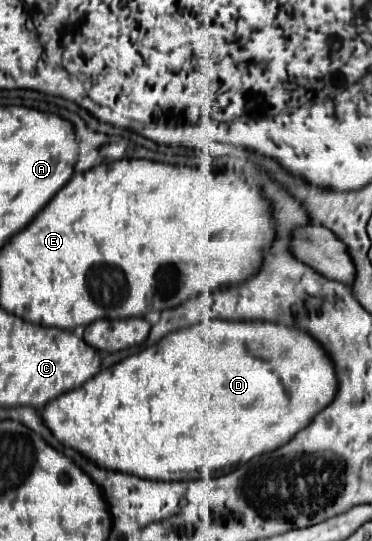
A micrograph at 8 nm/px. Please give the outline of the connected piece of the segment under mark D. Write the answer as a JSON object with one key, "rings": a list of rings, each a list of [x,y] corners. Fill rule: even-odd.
{"rings":[[[204,320],[190,328],[182,328],[170,332],[154,346],[144,348],[138,354],[124,358],[122,362],[100,370],[92,380],[82,384],[80,388],[58,396],[48,402],[44,408],[44,422],[52,430],[52,434],[64,444],[80,450],[84,456],[94,460],[102,468],[120,470],[126,474],[134,474],[148,480],[194,480],[194,478],[216,478],[220,474],[228,474],[238,464],[248,462],[254,456],[274,452],[282,444],[286,444],[300,428],[312,422],[316,412],[322,412],[336,392],[336,372],[332,372],[332,360],[328,360],[328,352],[316,344],[308,336],[308,332],[300,332],[298,328],[284,328],[284,324],[268,324],[262,320],[240,322],[240,320]]]}

